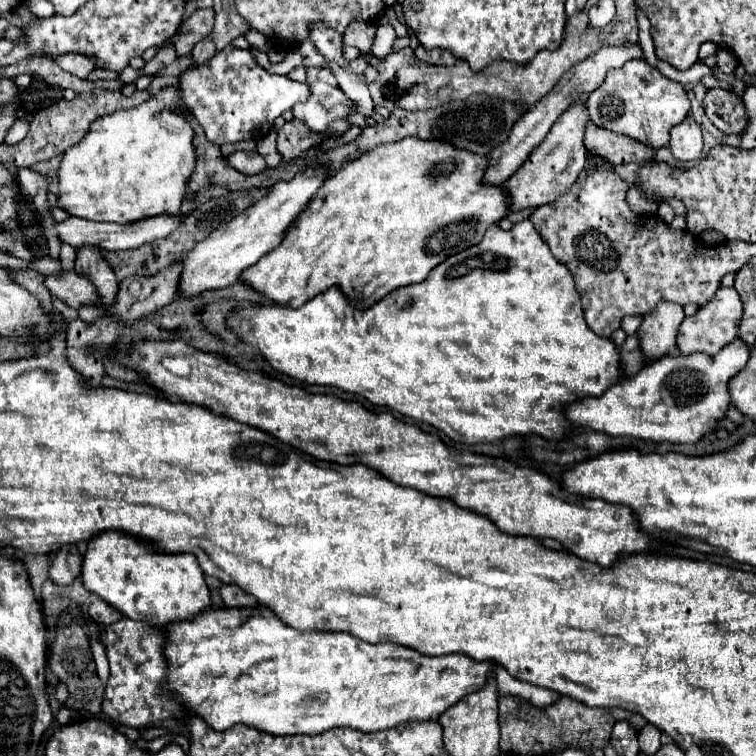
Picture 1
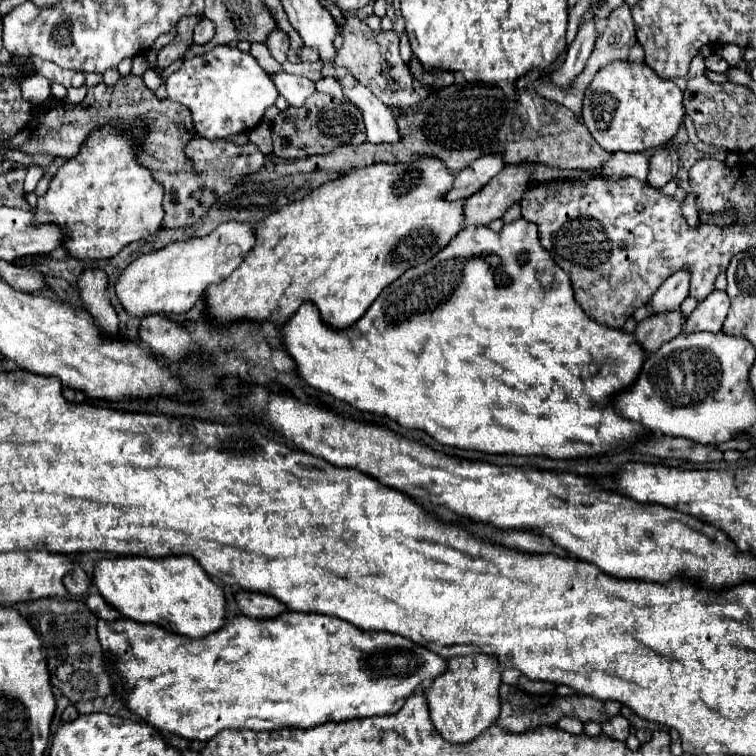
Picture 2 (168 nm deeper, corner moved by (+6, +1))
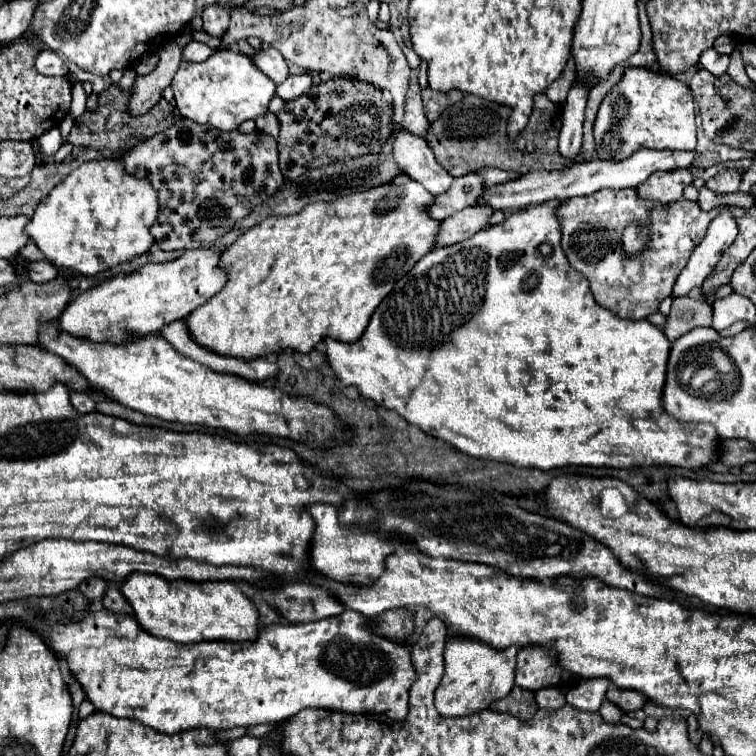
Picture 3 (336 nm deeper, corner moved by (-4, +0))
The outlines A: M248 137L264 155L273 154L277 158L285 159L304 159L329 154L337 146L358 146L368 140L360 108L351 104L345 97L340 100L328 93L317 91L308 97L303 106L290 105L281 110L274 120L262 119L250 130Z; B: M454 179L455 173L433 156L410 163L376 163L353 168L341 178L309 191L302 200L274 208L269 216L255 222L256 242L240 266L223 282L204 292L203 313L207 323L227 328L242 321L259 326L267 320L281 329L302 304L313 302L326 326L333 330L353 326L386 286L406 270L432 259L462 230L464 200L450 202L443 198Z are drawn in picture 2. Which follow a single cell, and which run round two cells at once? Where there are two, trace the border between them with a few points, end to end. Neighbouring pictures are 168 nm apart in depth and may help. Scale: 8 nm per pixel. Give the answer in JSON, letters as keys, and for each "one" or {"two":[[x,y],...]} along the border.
{"A":{"two":[[271,121],[270,134],[273,153]]},"B":"one"}

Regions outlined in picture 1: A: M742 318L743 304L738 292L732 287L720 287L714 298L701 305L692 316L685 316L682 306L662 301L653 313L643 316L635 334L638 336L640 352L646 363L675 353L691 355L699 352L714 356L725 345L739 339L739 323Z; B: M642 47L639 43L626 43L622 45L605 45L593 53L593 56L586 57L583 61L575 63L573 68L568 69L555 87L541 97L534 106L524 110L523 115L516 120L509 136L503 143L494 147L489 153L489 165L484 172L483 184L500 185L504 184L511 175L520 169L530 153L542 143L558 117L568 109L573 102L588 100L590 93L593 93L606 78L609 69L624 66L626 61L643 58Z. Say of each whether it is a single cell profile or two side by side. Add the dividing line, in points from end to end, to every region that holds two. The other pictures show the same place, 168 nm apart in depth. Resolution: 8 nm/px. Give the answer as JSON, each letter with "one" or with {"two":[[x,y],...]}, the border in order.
{"A":{"two":[[685,316],[679,325],[676,336],[676,349],[678,352]]},"B":"one"}

